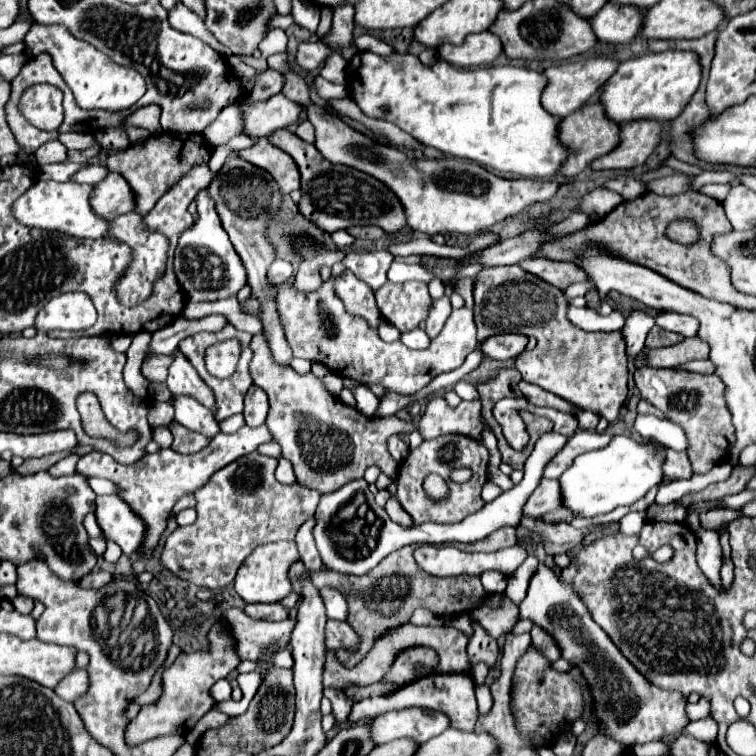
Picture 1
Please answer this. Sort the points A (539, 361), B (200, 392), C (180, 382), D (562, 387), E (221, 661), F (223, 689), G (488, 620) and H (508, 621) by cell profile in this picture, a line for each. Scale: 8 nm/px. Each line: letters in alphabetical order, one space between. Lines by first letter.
A D
B C
E
F
G H

